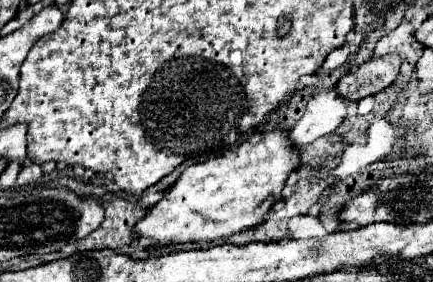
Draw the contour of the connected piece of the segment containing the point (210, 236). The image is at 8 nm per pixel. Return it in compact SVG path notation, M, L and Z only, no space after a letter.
M284 127L250 135L240 147L218 157L186 167L180 179L166 191L166 197L148 209L148 215L136 223L136 237L166 243L216 241L242 229L252 229L264 221L264 215L282 197L282 189L292 171L300 167L300 153L290 143Z

